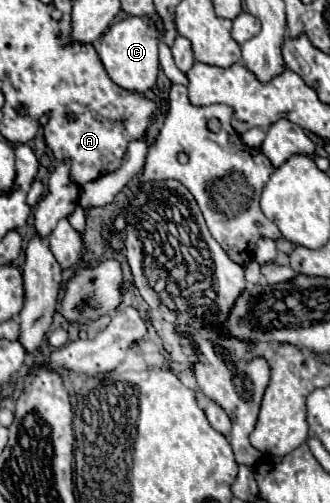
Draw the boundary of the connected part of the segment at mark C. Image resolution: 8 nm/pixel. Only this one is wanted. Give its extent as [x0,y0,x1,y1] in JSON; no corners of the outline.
[96,17,158,93]

